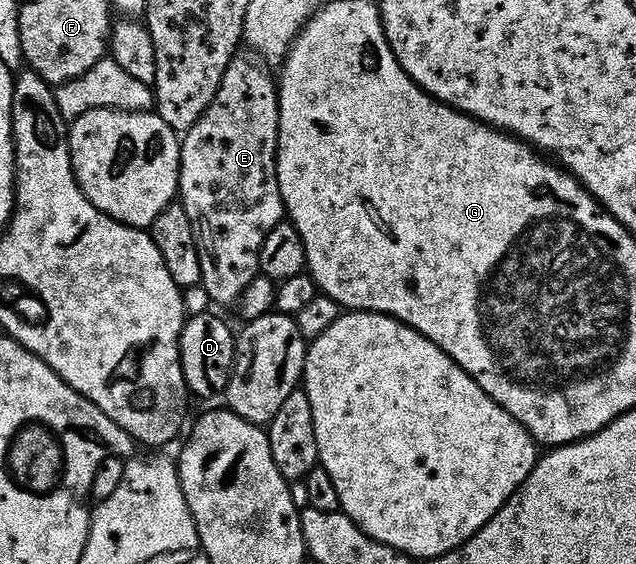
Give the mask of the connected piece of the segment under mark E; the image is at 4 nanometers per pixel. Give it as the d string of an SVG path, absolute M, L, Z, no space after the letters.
M235 56L224 71L220 91L216 91L216 99L212 99L209 111L181 138L180 202L194 228L198 269L202 273L200 284L208 291L215 306L233 306L241 298L243 290L259 276L258 260L264 239L277 225L283 224L286 217L286 205L282 202L278 182L279 86L257 56L242 56Z

